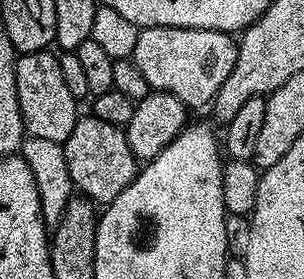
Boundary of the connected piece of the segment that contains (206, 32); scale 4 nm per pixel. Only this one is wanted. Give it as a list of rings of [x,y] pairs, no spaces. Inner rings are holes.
[[[156,25],[140,30],[131,60],[150,90],[175,95],[190,110],[210,104],[223,87],[223,79],[231,75],[237,58],[237,41],[223,31],[214,29],[188,29]]]

